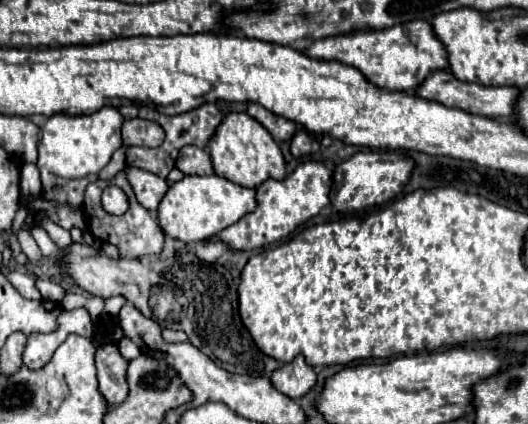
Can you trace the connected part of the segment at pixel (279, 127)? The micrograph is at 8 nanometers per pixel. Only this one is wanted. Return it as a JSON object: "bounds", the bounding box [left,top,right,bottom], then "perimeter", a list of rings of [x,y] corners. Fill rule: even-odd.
{"bounds":[247,102,295,142],"perimeter":[[[251,102],[249,108],[247,108],[247,114],[251,114],[257,122],[261,122],[269,134],[275,138],[275,142],[285,142],[285,140],[291,140],[293,134],[295,134],[295,124],[283,116],[277,116],[277,114],[271,114],[269,110],[265,110],[261,104],[257,102]]]}

